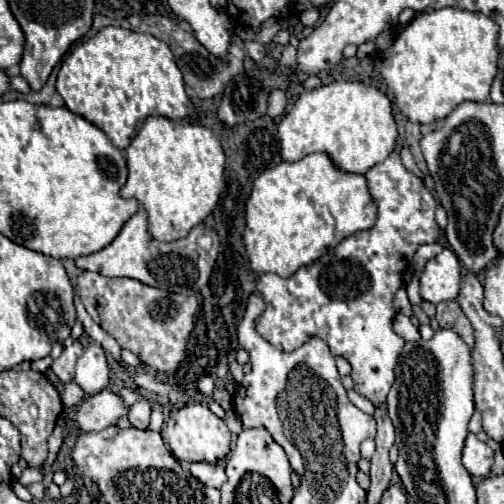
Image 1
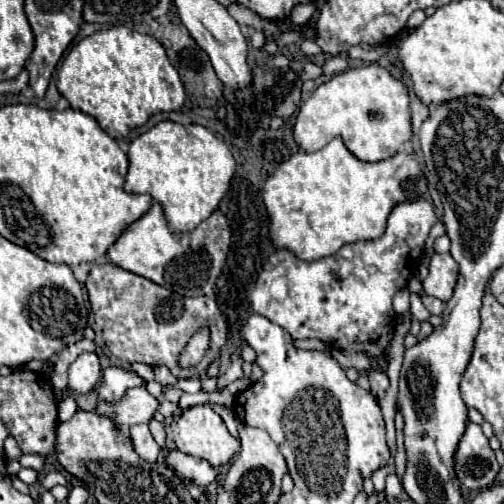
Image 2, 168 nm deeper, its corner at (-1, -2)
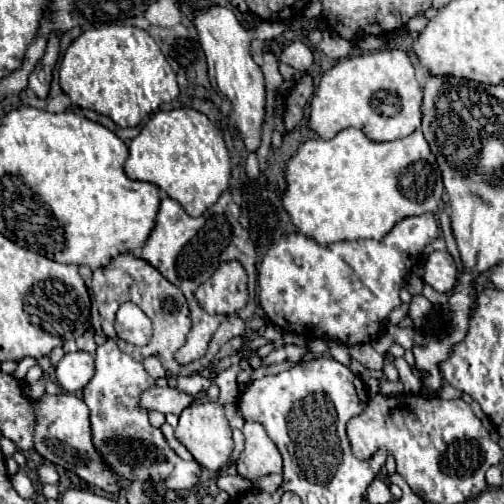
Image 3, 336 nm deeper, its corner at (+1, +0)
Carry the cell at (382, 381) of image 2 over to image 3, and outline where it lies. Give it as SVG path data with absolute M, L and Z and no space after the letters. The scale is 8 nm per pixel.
M359 344L359 346L349 346L349 354L359 360L363 366L373 368L373 370L381 370L383 368L383 354L375 352L373 346L369 344Z

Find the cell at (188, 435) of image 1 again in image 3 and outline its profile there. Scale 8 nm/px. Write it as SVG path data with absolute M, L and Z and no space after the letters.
M199 400L181 412L179 424L175 428L175 438L193 454L193 458L203 468L207 468L211 472L221 470L229 462L229 456L233 450L231 426L225 418L223 406L219 402L211 402L211 400Z

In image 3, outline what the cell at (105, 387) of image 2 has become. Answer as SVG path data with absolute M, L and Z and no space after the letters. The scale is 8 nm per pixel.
M107 340L97 348L95 354L95 376L83 388L83 402L89 408L91 438L95 448L103 454L109 470L115 470L119 478L129 482L157 482L165 490L189 490L197 484L201 476L201 466L195 460L181 460L167 444L161 428L147 428L149 410L139 406L143 390L149 390L155 380L145 372L143 364L133 360L129 354L121 352L115 340Z

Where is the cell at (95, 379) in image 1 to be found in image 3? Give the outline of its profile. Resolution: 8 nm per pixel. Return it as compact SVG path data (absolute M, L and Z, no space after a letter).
M81 350L65 354L55 368L55 380L67 392L83 390L83 386L91 380L91 374L95 374L93 356Z

